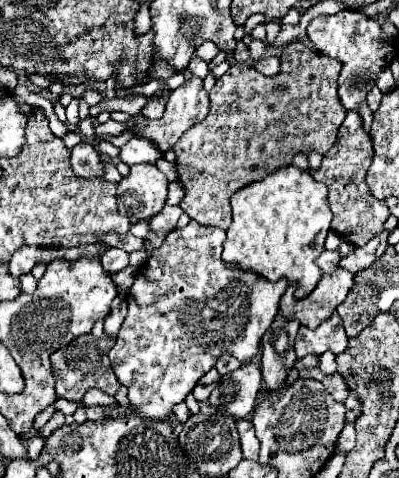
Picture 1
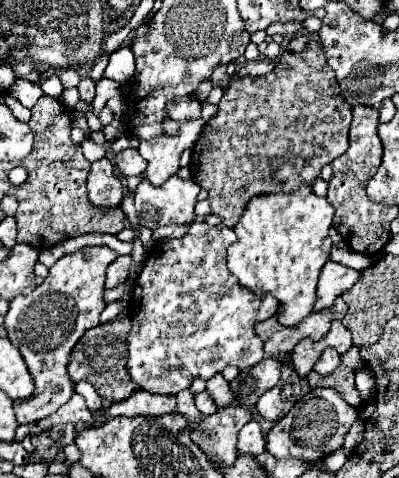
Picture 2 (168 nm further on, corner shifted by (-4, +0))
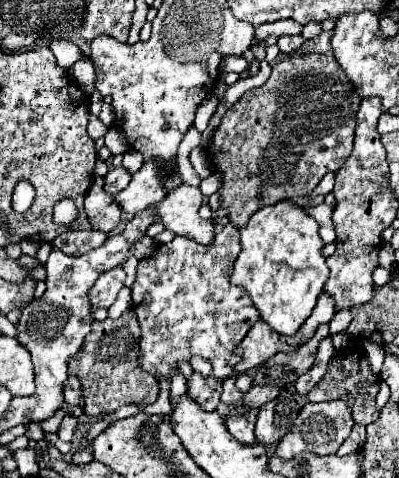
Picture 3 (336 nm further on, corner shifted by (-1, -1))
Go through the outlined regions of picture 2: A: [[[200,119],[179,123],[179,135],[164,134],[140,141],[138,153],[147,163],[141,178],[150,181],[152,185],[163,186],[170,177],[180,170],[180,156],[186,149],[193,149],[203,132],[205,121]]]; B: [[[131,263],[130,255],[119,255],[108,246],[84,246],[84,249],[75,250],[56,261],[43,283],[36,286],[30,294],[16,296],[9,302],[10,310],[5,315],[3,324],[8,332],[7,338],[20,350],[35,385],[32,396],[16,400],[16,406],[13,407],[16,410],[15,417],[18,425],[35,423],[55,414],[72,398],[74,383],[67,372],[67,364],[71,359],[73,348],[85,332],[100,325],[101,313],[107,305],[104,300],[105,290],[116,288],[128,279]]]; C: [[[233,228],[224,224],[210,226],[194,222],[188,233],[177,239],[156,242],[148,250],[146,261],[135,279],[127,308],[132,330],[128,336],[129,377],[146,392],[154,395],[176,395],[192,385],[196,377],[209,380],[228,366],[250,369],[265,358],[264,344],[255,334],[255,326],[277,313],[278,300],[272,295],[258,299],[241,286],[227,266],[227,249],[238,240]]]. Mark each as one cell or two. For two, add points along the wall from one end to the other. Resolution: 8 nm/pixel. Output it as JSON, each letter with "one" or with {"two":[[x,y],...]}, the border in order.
{"A":"one","B":{"two":[[119,255],[105,270],[103,281],[105,289]]},"C":"one"}

